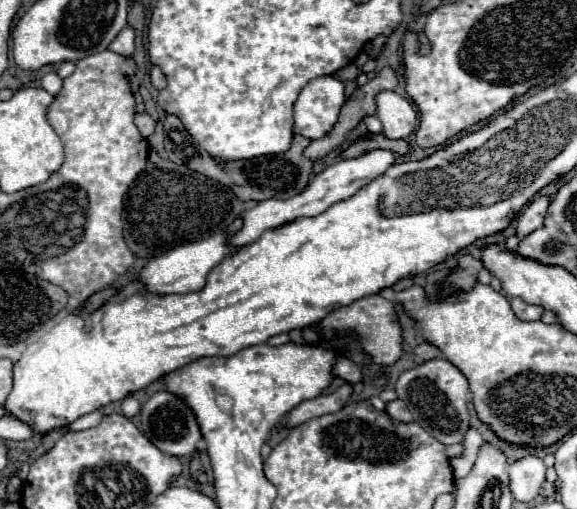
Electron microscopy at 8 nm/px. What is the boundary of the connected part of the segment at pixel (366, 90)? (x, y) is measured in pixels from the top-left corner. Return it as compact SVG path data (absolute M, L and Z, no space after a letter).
M384 67L374 79L370 79L366 85L358 87L348 99L346 103L342 105L340 109L340 115L332 127L330 133L326 133L324 137L320 139L314 139L306 149L304 149L304 157L308 159L320 159L320 157L326 157L330 151L338 149L346 135L356 129L360 125L360 121L364 117L370 117L370 115L376 115L376 95L384 89L396 89L398 85L398 79L396 79L396 73L392 67Z

